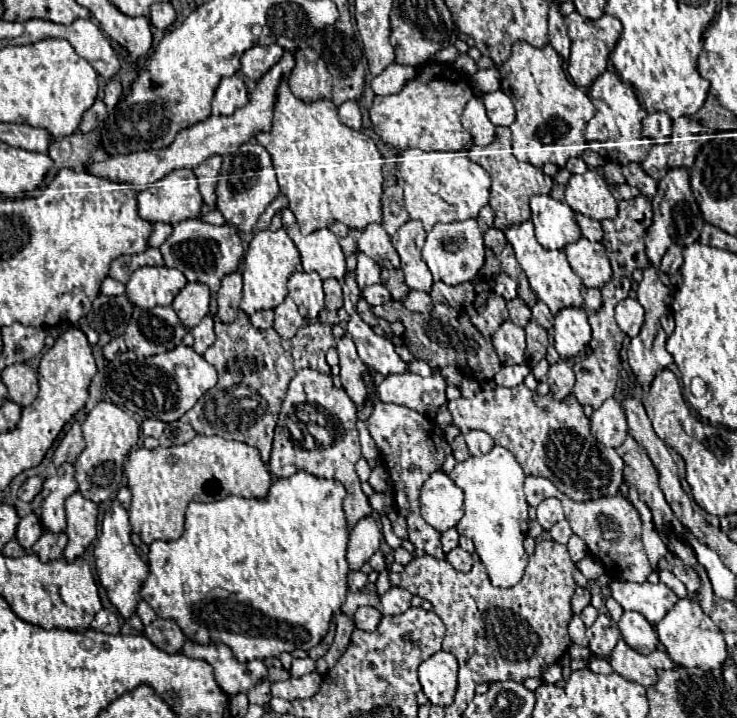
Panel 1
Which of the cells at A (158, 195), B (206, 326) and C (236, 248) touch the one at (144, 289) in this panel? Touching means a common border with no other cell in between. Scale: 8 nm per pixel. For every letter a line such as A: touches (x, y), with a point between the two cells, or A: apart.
A: apart
B: apart
C: touches (178, 270)

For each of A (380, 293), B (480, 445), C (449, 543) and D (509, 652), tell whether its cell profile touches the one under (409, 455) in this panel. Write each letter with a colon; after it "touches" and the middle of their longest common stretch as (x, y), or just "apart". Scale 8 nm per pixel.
A: apart
B: apart
C: touches (441, 544)
D: touches (431, 556)

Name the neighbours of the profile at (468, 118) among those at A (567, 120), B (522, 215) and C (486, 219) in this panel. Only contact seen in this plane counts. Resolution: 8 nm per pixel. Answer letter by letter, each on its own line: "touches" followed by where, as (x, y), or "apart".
A: apart
B: touches (491, 142)
C: apart

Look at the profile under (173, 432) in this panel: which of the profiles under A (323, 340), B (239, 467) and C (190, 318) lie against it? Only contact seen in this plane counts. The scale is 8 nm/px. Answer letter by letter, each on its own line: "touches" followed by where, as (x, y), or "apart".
A: touches (189, 423)
B: touches (178, 444)
C: apart

